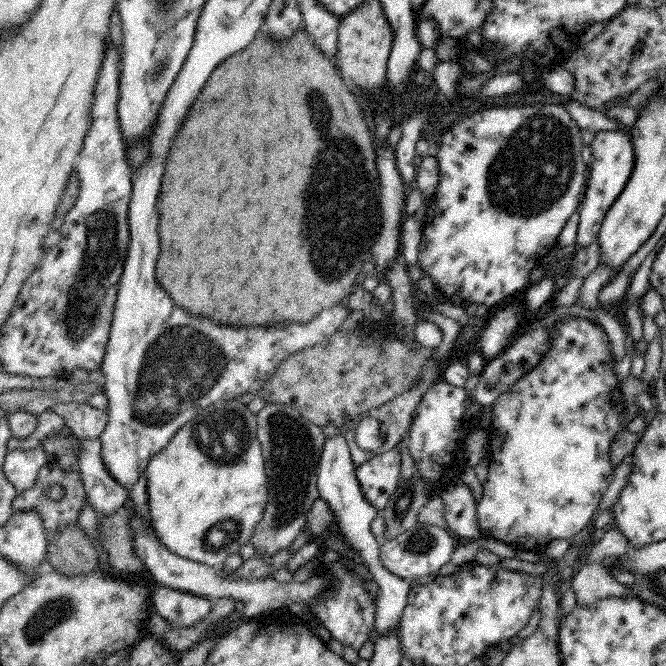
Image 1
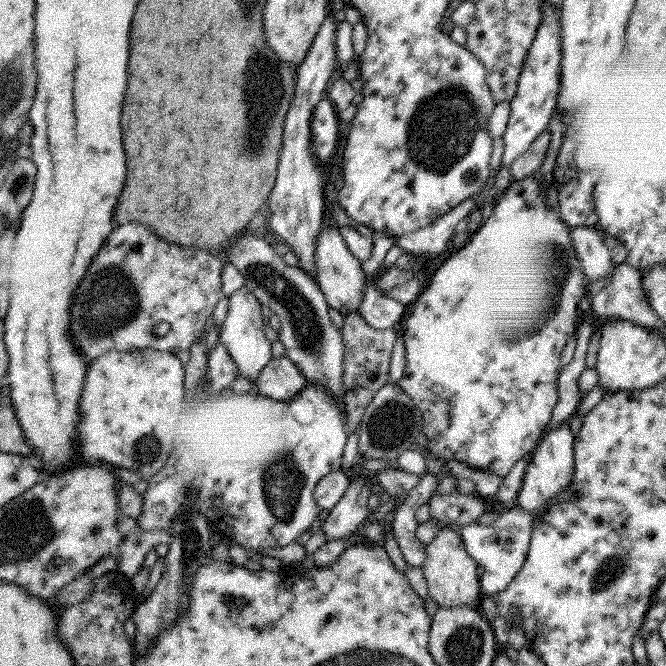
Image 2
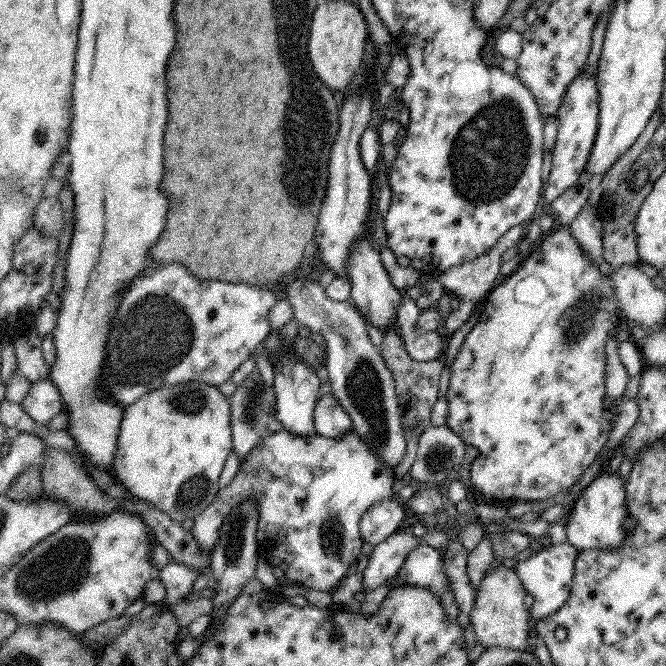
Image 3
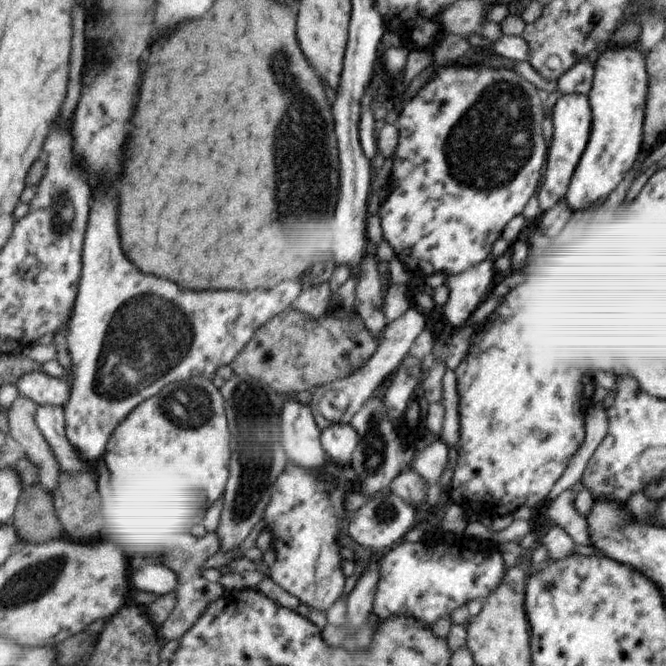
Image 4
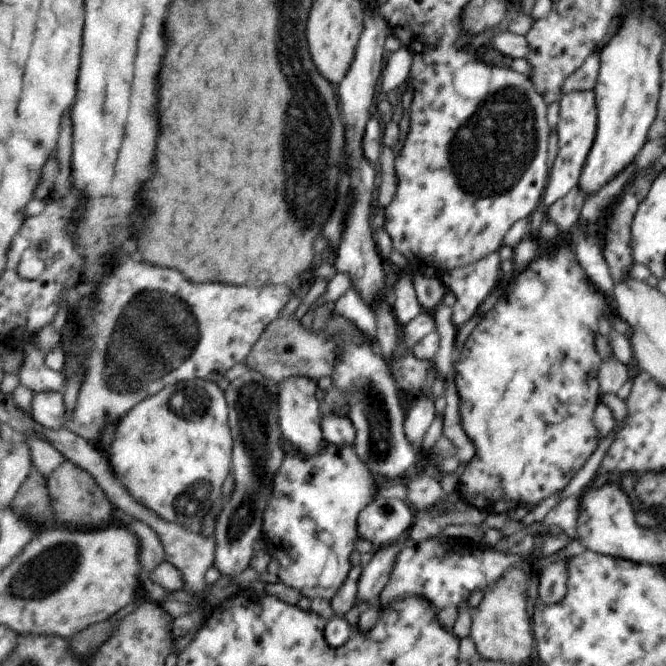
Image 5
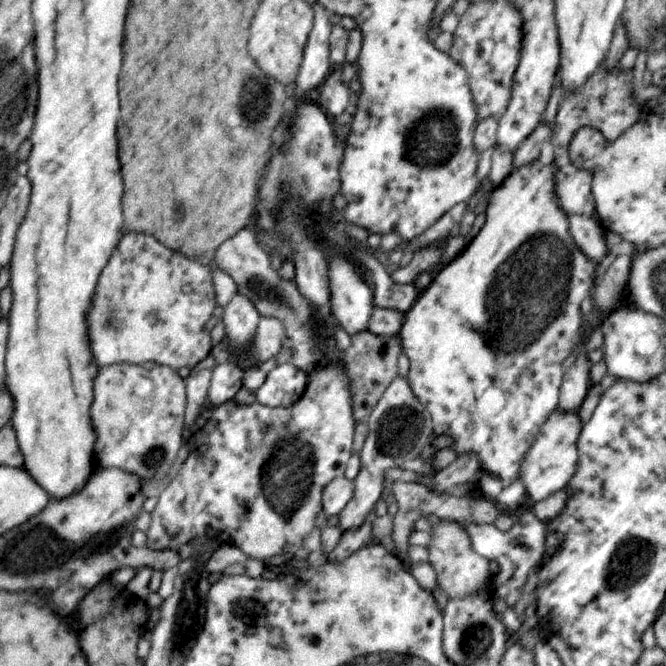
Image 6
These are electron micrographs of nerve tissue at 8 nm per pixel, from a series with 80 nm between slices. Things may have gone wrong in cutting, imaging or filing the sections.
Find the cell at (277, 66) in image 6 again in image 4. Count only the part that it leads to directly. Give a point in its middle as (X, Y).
(326, 13)

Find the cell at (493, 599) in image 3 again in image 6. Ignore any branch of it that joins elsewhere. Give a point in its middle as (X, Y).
(460, 571)

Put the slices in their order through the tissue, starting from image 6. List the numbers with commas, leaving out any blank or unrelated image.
6, 2, 3, 5, 4, 1

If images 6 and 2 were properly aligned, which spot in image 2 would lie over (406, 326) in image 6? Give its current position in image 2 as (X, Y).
(405, 322)

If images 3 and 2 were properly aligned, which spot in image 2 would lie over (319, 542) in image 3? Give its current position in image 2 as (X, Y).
(272, 508)

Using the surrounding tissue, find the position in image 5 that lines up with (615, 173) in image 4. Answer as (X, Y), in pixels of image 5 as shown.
(622, 173)

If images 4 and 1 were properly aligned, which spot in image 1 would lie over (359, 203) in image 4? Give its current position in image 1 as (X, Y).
(396, 234)

